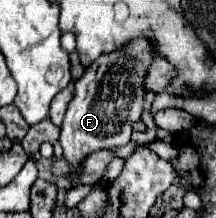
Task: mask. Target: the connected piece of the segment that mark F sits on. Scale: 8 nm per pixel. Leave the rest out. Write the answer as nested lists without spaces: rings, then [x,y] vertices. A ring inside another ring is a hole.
[[[136,38],[136,42],[128,42],[124,50],[114,50],[112,54],[102,54],[84,70],[84,74],[74,82],[74,98],[68,104],[60,144],[64,148],[64,160],[72,162],[72,188],[80,186],[80,162],[88,158],[88,154],[102,148],[118,148],[130,142],[134,132],[132,124],[142,120],[142,104],[144,104],[144,74],[148,74],[148,66],[156,50],[152,50],[152,42],[148,38]]]

